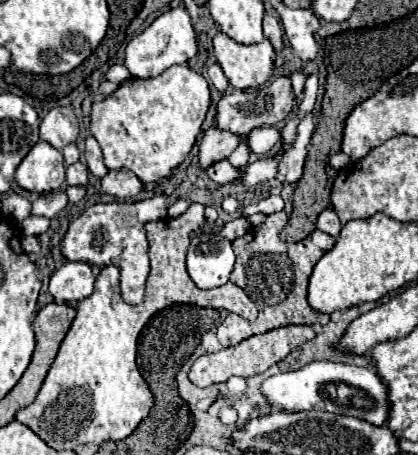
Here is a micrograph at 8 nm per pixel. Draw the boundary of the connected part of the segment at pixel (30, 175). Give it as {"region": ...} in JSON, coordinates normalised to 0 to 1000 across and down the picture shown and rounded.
{"region":[[[91,310],[38,371],[38,402],[77,424],[139,420],[153,389],[153,345],[110,310]]]}

